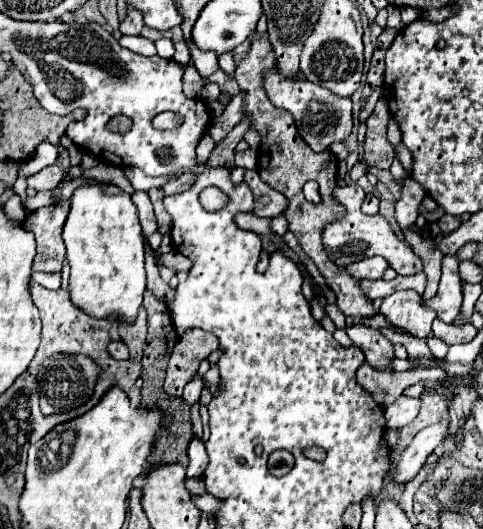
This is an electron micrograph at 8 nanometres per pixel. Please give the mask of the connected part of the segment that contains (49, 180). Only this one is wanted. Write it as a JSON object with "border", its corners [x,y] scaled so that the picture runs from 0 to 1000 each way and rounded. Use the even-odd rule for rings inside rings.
{"border":[[[116,310],[108,314],[108,321],[91,321],[75,333],[62,333],[58,352],[75,359],[112,359],[124,344],[133,344],[133,336],[141,336],[141,318],[128,310]]]}

